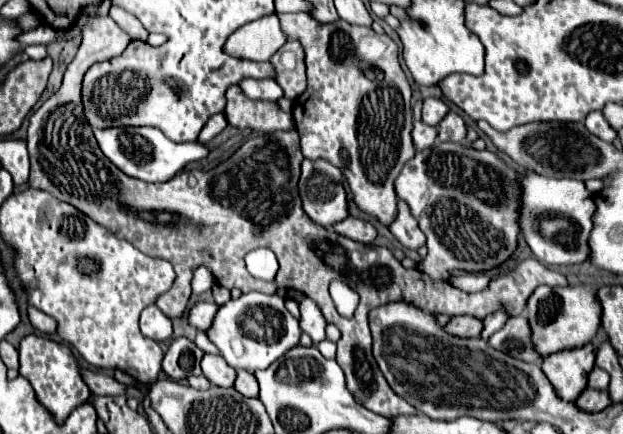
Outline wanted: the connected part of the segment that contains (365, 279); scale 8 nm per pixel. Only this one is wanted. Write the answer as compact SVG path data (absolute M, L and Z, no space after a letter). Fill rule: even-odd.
M79 16L79 20L77 20L77 24L81 24L83 26L83 42L81 42L81 46L79 46L79 52L77 52L77 56L75 56L75 60L67 66L67 72L65 72L65 76L63 76L63 84L61 84L61 88L47 100L47 102L43 102L43 106L39 108L39 112L35 112L33 116L31 116L31 120L29 120L29 136L27 136L27 150L29 150L29 158L31 158L31 172L29 172L29 186L33 186L33 188L41 188L41 190L47 190L47 192L51 192L53 196L57 196L59 200L63 200L63 202L69 202L69 204L73 204L75 208L83 208L81 212L85 212L87 216L91 216L93 220L97 220L99 224L103 224L105 228L109 228L115 236L119 236L119 238L123 238L123 240L127 240L127 242L131 242L133 246L137 246L137 250L141 250L143 254L147 254L147 256L155 256L155 258L163 258L163 260L167 260L167 262L171 262L173 264L173 268L175 268L175 284L173 284L173 288L171 288L171 292L165 292L165 294L161 294L161 296L157 296L157 300L155 300L155 306L165 314L165 316L169 316L169 318L177 318L177 316L183 316L183 312L187 310L187 302L189 302L189 298L192 293L191 288L191 280L193 278L193 270L197 268L197 266L201 266L201 264L205 264L211 272L213 272L213 276L215 276L215 280L217 280L217 284L219 286L225 286L225 288L229 288L229 290L233 290L233 288L239 288L241 292L251 292L251 290L257 290L257 292L263 292L263 294L277 294L277 290L281 290L281 288L285 288L285 290L299 290L299 292L303 292L307 298L311 298L311 300L315 300L315 304L319 304L319 308L321 308L321 312L323 312L323 316L325 316L325 320L327 322L333 322L339 330L341 330L341 340L337 342L337 353L336 358L337 364L343 368L343 372L345 372L345 378L347 378L347 388L349 388L349 392L355 396L355 400L359 402L359 404L363 404L367 410L371 410L371 412L375 412L375 414L379 414L379 416L387 416L387 418L391 418L391 416L403 416L403 414L415 414L417 410L411 406L411 404L407 404L403 398L399 398L389 386L387 386L387 382L385 382L385 378L383 378L383 374L381 374L381 370L377 368L377 364L375 364L375 360L371 358L371 354L369 354L369 326L367 326L367 314L369 314L369 310L371 308L377 308L377 306L383 306L383 304L387 304L387 302L395 302L395 300L407 300L409 304L415 304L417 308L423 308L423 310L427 310L427 312L433 312L433 314L447 314L447 316L459 316L459 314L469 314L469 316L475 316L475 318L479 318L479 320L483 320L487 314L493 314L493 312L497 312L497 310L503 310L507 316L517 316L517 314L521 314L523 310L525 310L525 302L527 302L527 296L539 286L539 284L547 284L547 286L567 286L567 280L565 280L565 276L563 274L559 274L559 272L555 272L555 270L549 270L545 265L576 265L581 264L588 260L590 255L590 247L589 247L589 254L587 254L587 258L585 256L539 256L541 252L537 252L537 242L539 240L533 240L533 250L532 252L535 254L537 259L540 262L537 262L535 258L529 258L529 260L523 260L523 262L519 262L513 270L509 270L509 272L505 272L505 274L501 274L499 278L495 278L495 280L491 280L489 282L489 286L485 288L485 290L481 290L481 292L475 292L475 294L465 294L465 292L461 292L461 290L457 290L457 288L453 288L449 282L433 282L427 274L423 274L423 272L419 272L417 268L413 268L413 270L405 270L403 266L401 266L401 262L387 250L387 248L375 248L375 246L367 246L367 244L359 244L359 242L353 242L353 240L349 240L349 238L343 238L343 236L339 236L339 234L335 234L333 230L329 232L329 230L325 230L323 226L317 226L317 224L313 224L309 218L307 218L307 214L303 212L303 208L301 208L301 198L299 198L299 194L297 194L297 180L299 180L299 164L301 164L301 160L303 160L303 156L301 156L301 148L299 148L299 136L297 136L297 130L289 130L289 132L273 132L273 134L265 134L265 136L255 136L255 138L249 138L229 160L225 160L225 162L221 162L219 166L215 166L213 170L207 170L207 172L203 172L203 170L183 170L183 172L179 172L179 174L175 174L169 182L163 182L163 184L151 184L151 188L149 188L149 192L145 192L145 196L141 196L141 200L139 200L139 204L127 204L127 196L125 196L125 192L121 190L121 188L111 188L111 190L103 190L103 184L101 184L101 190L97 190L95 186L91 188L89 184L83 184L83 182L87 182L85 178L81 178L79 176L79 172L73 172L71 168L83 168L83 164L79 164L77 160L77 152L81 152L81 136L93 136L93 130L91 130L91 126L87 124L87 118L83 116L83 104L81 104L81 82L83 82L83 76L85 76L85 72L91 68L91 64L93 62L103 62L103 60L109 60L109 58L113 58L113 56L119 56L125 48L127 48L127 44L131 42L131 38L127 36L127 32L123 32L109 16L105 16L105 18L93 18L93 20L87 20L87 18L83 18L83 16ZM253 248L269 248L269 250L273 250L275 252L275 256L277 256L277 260L279 260L279 272L277 272L277 276L275 276L275 280L273 282L265 282L265 280L257 280L257 278L253 278L247 270L245 270L245 254L247 252L251 252ZM331 280L343 280L343 282L349 282L351 284L351 288L359 294L359 306L357 306L357 310L355 310L355 316L351 318L351 320L345 320L345 318L341 318L339 314L337 314L337 310L335 310L335 306L333 306L333 302L331 302L331 296L329 296L329 284L331 284Z

